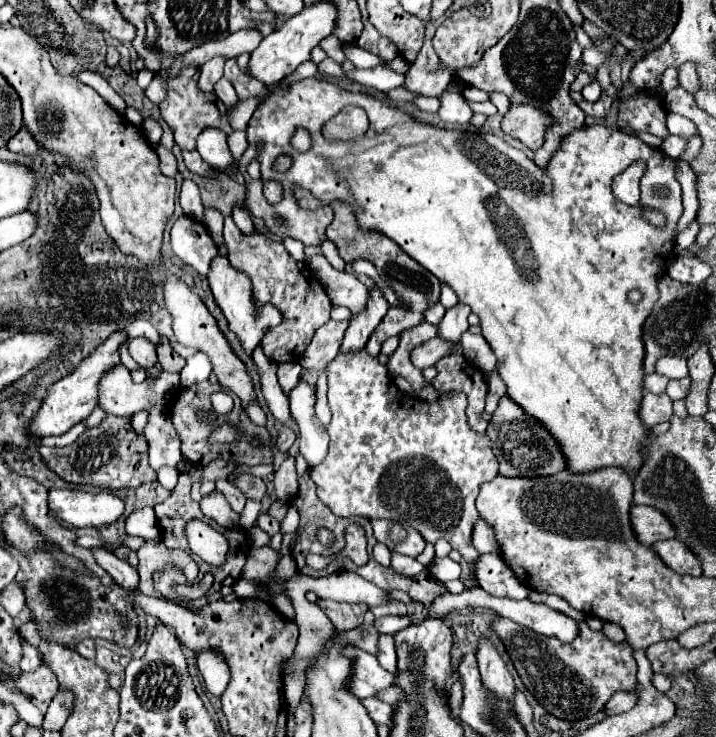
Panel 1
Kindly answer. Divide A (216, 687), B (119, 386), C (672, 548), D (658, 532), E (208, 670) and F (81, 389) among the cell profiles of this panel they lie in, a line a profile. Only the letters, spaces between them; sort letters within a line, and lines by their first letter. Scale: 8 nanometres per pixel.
A E
B
C
D
F

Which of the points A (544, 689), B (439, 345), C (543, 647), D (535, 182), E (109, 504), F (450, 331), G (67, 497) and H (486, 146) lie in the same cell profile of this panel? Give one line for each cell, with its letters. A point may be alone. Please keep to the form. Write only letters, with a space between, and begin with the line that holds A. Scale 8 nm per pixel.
A C
B
D H
E G
F

